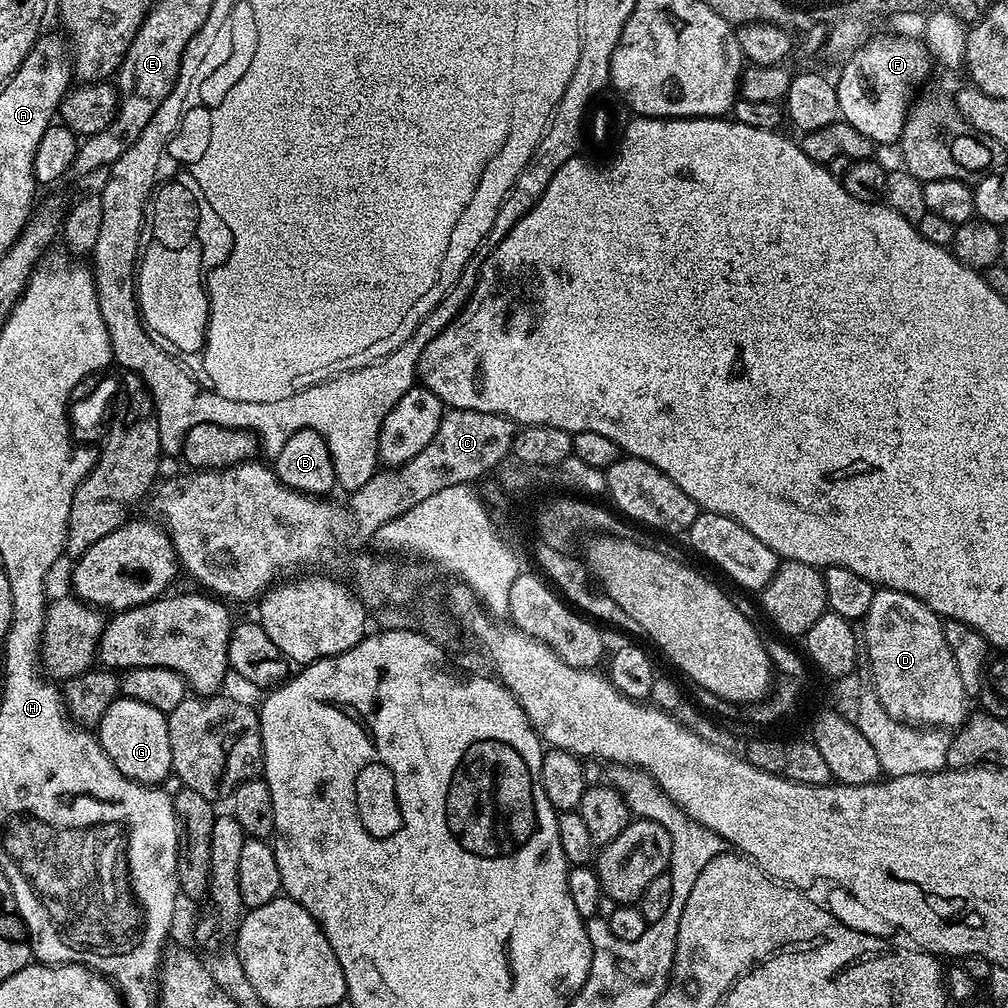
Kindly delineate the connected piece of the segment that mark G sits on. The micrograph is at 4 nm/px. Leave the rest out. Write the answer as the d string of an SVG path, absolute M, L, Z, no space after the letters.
M117 698L100 720L98 739L116 769L126 778L137 780L139 784L163 785L163 780L172 772L168 717L154 710L154 706L146 706L146 702Z

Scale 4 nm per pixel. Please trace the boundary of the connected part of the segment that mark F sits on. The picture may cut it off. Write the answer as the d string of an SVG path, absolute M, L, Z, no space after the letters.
M880 36L864 44L845 64L834 83L842 119L854 130L866 134L873 145L895 145L904 129L904 117L914 102L914 88L918 87L934 69L934 57L923 39L911 40L900 36L891 40Z

